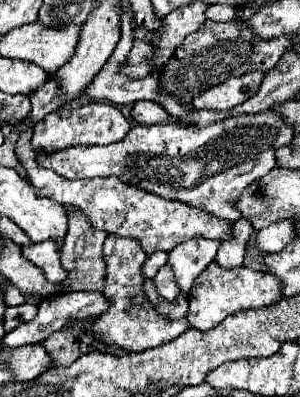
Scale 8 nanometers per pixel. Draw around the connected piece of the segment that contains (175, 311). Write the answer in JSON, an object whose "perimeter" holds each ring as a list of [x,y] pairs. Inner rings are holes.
{"perimeter":[[[147,280],[147,284],[145,284],[145,294],[147,294],[149,302],[157,308],[159,314],[165,314],[165,316],[171,318],[171,320],[179,320],[179,318],[187,316],[189,302],[187,302],[187,296],[185,296],[185,294],[179,294],[173,302],[167,302],[167,300],[163,300],[163,298],[157,294],[157,288],[155,288],[155,282],[153,282],[153,280]]]}

